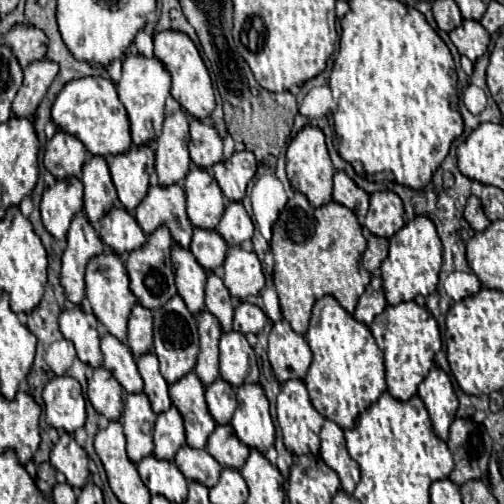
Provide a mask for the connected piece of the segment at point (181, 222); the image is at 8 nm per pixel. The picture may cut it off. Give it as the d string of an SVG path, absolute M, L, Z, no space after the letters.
M152 185L142 203L136 207L134 217L146 235L152 233L156 225L168 225L176 243L182 247L190 245L194 227L186 215L186 193L182 185Z

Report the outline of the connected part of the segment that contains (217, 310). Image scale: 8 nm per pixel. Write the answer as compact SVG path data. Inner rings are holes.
M208 271L208 281L206 281L206 309L220 321L222 331L232 329L232 315L234 315L234 305L232 297L222 281L220 275L214 271Z

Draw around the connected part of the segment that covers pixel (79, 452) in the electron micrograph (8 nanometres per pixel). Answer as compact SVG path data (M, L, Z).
M66 431L60 433L58 443L52 447L50 463L54 465L54 469L64 473L66 481L74 489L80 489L88 481L88 477L90 477L86 451L76 443L74 435L70 435Z

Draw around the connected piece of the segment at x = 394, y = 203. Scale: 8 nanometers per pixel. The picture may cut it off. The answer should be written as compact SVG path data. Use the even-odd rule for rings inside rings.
M372 193L370 209L366 215L366 229L376 235L390 239L406 225L404 207L396 193Z

